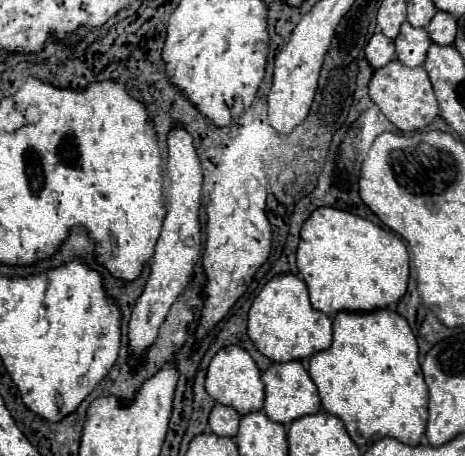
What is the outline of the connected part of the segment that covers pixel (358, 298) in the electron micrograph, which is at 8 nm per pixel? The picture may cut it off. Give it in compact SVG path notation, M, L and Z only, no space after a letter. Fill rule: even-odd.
M328 206L316 209L302 225L296 264L298 277L308 285L312 307L330 317L342 311L386 309L406 295L410 277L408 249L394 231Z

